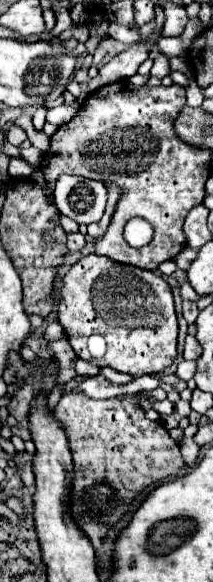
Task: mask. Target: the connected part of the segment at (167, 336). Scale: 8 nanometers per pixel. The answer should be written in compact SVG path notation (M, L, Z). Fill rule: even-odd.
M96 254L84 256L78 264L70 268L70 272L64 278L60 304L58 304L58 320L78 358L88 360L90 364L96 366L110 366L118 372L126 372L138 378L144 374L162 372L176 358L178 320L176 320L172 290L160 274L154 274L150 270L116 264Z

